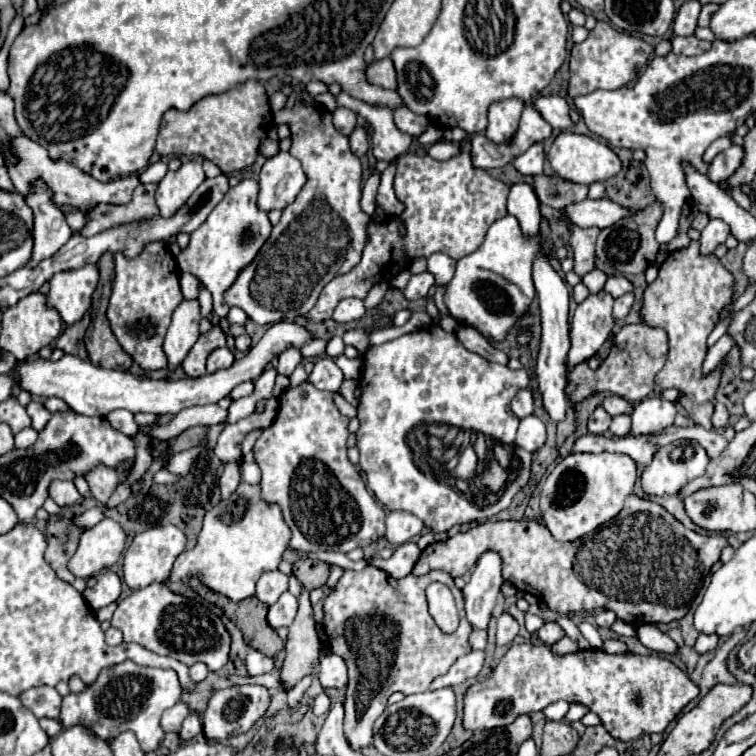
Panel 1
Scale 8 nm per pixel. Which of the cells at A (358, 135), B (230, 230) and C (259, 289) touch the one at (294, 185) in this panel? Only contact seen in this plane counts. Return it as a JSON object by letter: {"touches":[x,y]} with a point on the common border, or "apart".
{"A":"apart","B":{"touches":[257,196]},"C":{"touches":[304,179]}}

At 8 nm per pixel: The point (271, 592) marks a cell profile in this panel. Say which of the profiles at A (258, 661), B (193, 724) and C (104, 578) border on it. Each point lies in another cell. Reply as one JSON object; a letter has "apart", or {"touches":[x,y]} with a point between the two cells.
{"A":"apart","B":"apart","C":"apart"}

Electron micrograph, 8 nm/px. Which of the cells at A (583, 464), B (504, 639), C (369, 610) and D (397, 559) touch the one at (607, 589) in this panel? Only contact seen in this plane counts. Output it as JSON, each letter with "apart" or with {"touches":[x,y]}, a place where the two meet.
{"A":{"touches":[588,533]},"B":"apart","C":{"touches":[434,569]},"D":{"touches":[415,562]}}

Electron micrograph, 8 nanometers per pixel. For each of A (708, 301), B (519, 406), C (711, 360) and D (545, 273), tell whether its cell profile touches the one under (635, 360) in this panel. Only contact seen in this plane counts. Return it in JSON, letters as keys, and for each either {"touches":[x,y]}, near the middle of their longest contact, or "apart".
{"A":{"touches":[667,352]},"B":"apart","C":"apart","D":{"touches":[564,387]}}

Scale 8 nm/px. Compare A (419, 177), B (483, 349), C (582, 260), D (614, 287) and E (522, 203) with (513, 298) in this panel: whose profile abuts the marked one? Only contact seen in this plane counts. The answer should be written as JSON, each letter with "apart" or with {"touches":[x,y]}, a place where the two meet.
{"A":{"touches":[483,238]},"B":{"touches":[477,331]},"C":"apart","D":"apart","E":{"touches":[521,228]}}

